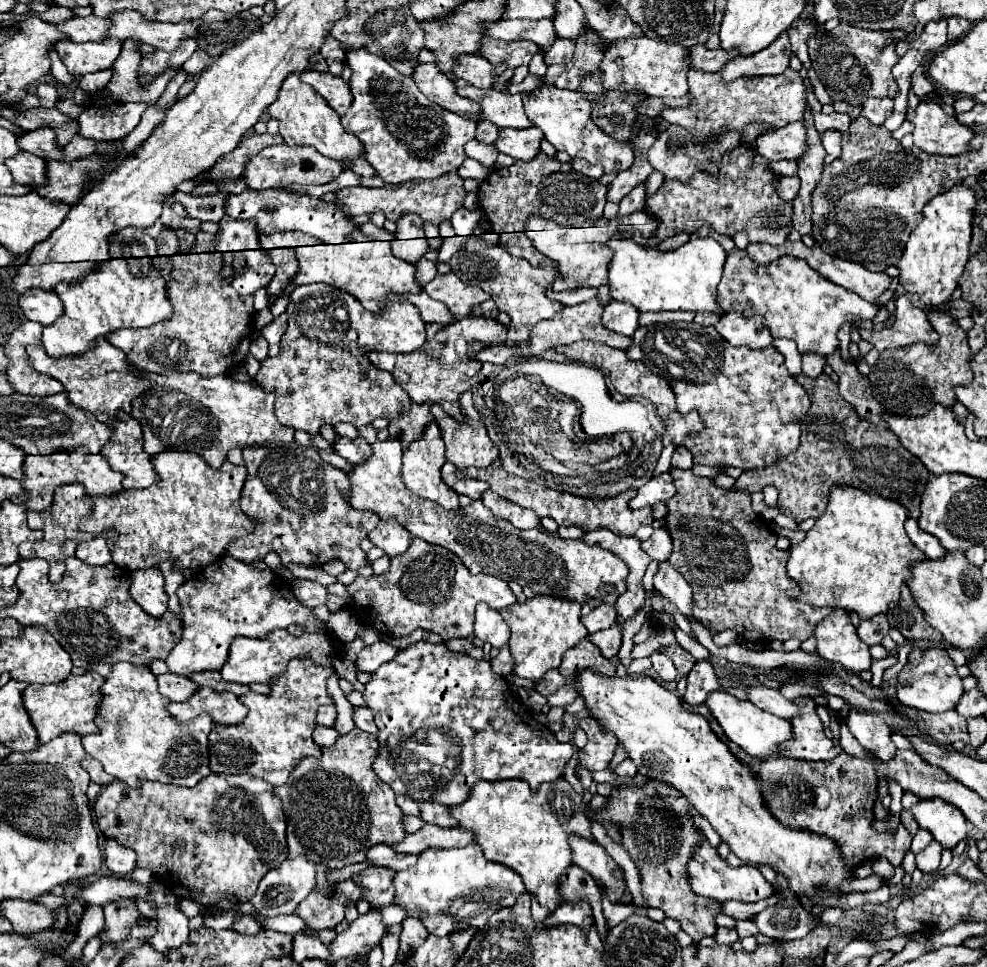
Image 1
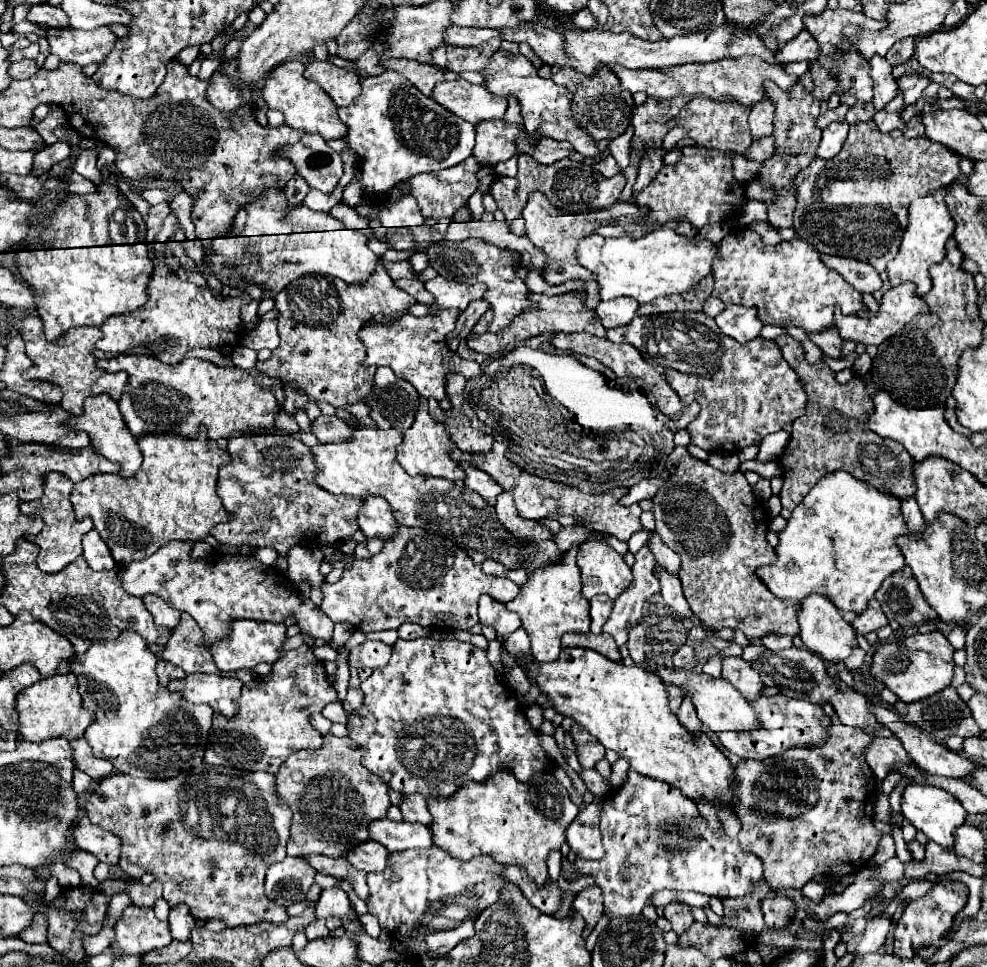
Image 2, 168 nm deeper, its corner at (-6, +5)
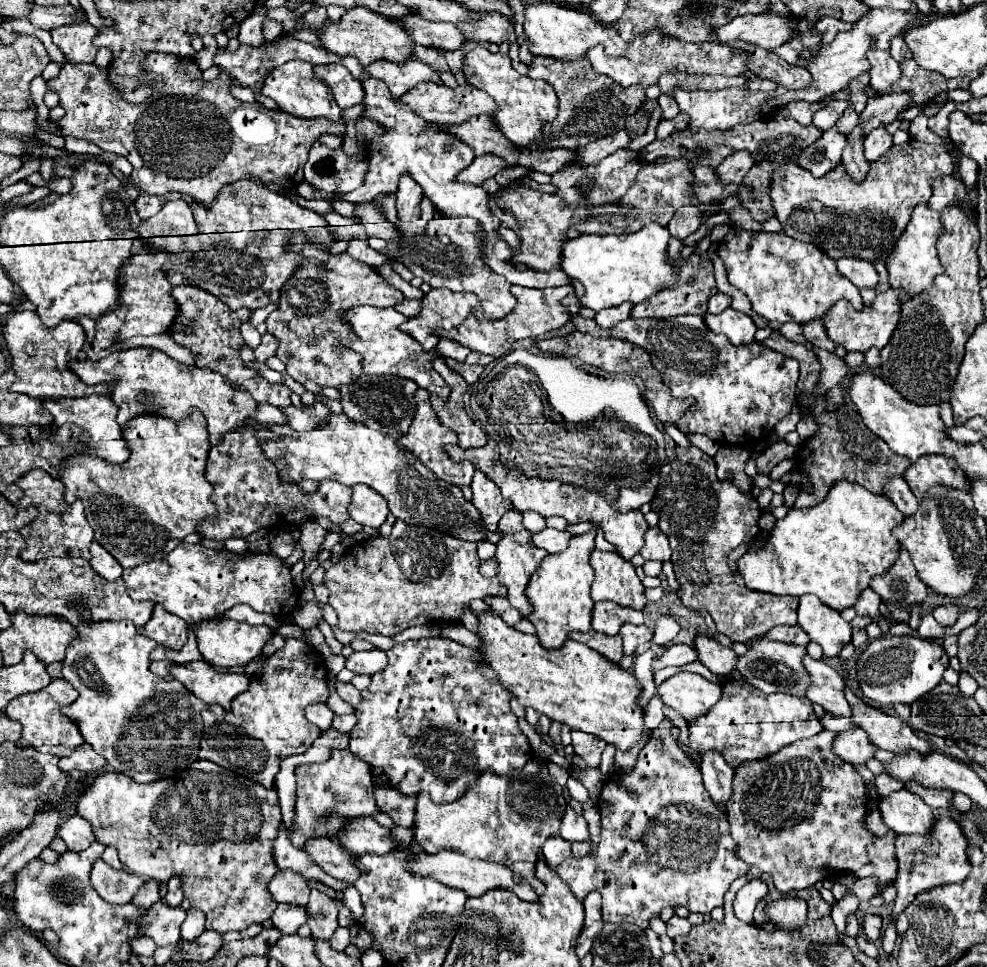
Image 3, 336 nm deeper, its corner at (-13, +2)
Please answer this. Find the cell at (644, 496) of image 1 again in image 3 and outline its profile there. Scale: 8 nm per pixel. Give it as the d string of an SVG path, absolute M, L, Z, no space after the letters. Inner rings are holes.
M620 489L620 497L614 501L614 509L616 511L640 509L640 505L650 501L652 501L652 493L646 489Z

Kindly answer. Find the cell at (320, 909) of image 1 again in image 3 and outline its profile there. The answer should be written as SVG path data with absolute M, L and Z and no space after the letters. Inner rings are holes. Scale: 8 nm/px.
M338 927L336 933L330 937L330 947L332 947L334 951L344 951L344 949L348 947L348 943L350 943L350 933L348 933L348 929Z

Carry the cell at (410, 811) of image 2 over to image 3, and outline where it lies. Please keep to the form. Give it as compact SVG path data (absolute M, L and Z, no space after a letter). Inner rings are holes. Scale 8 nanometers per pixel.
M374 789L376 805L382 813L388 813L394 825L412 827L412 807L416 807L416 797L400 795L396 789Z

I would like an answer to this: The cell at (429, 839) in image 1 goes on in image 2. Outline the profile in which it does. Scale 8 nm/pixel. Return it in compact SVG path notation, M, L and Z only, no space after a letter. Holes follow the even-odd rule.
M389 818L373 822L371 838L389 848L389 852L401 852L409 848L433 848L433 832L425 824L417 822L393 822Z

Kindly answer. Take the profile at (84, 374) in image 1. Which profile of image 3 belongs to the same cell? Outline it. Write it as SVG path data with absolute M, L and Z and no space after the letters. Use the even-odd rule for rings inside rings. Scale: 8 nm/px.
M12 311L2 323L2 335L6 347L12 355L12 369L16 381L10 385L10 391L24 393L38 399L62 399L62 397L88 397L92 393L106 395L108 385L86 385L82 383L66 363L76 361L78 351L86 341L86 333L76 321L62 321L56 327L48 329L34 311Z

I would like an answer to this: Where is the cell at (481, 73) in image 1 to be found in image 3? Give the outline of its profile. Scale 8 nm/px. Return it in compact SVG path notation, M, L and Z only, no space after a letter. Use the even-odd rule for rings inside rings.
M456 49L456 51L446 51L446 63L450 67L452 73L456 73L462 67L462 59L464 59L464 51Z

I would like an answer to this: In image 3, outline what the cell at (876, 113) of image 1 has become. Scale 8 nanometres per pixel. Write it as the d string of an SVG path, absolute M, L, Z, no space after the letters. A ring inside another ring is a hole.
M870 49L868 51L868 61L870 61L870 85L876 91L886 91L890 89L892 83L898 81L900 69L898 61L890 55L890 51L880 51L880 49Z

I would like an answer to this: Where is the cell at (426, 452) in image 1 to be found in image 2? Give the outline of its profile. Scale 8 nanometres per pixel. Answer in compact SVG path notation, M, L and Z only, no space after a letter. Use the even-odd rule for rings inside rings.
M421 398L421 408L415 416L415 422L409 430L403 432L403 444L401 444L401 452L397 452L397 462L405 468L405 472L409 476L435 476L435 478L447 478L447 480L463 480L463 470L457 468L457 462L451 460L451 450L455 448L455 444L449 440L449 434L445 430L445 426L437 420L431 418L429 410L427 410L427 400Z

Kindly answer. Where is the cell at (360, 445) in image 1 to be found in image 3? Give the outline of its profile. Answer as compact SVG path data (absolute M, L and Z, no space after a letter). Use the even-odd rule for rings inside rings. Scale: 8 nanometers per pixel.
M312 403L312 405L288 405L282 409L282 413L288 419L288 425L294 431L312 431L312 427L318 427L322 419L330 413L322 403Z

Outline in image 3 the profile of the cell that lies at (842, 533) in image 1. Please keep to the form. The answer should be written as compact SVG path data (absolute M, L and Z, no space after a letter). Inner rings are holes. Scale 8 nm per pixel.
M836 483L832 491L828 493L828 499L824 503L818 503L808 509L790 509L784 519L778 519L770 531L768 543L754 553L746 553L736 561L738 571L752 591L772 593L772 595L816 595L824 605L842 611L844 607L852 607L856 599L860 597L860 591L864 591L870 585L870 579L874 575L884 573L898 555L898 541L892 535L892 529L904 521L904 515L896 511L896 505L890 499L884 499L884 495L874 495L870 491L864 491L856 483Z

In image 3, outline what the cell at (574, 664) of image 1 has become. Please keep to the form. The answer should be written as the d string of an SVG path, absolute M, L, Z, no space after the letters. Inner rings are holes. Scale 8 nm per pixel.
M572 631L568 635L568 639L574 639L574 641L588 645L590 649L594 649L596 653L600 653L602 657L606 657L612 663L618 663L622 657L622 639L618 635L610 637L610 635L600 635L596 631L586 631L586 633Z

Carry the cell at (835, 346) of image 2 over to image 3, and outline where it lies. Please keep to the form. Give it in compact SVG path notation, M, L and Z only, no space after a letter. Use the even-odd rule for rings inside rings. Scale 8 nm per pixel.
M812 319L812 321L804 323L804 325L802 325L802 333L804 333L804 339L806 339L808 343L812 343L814 347L828 349L828 351L834 351L834 349L836 349L836 345L828 339L828 335L826 335L820 319Z

